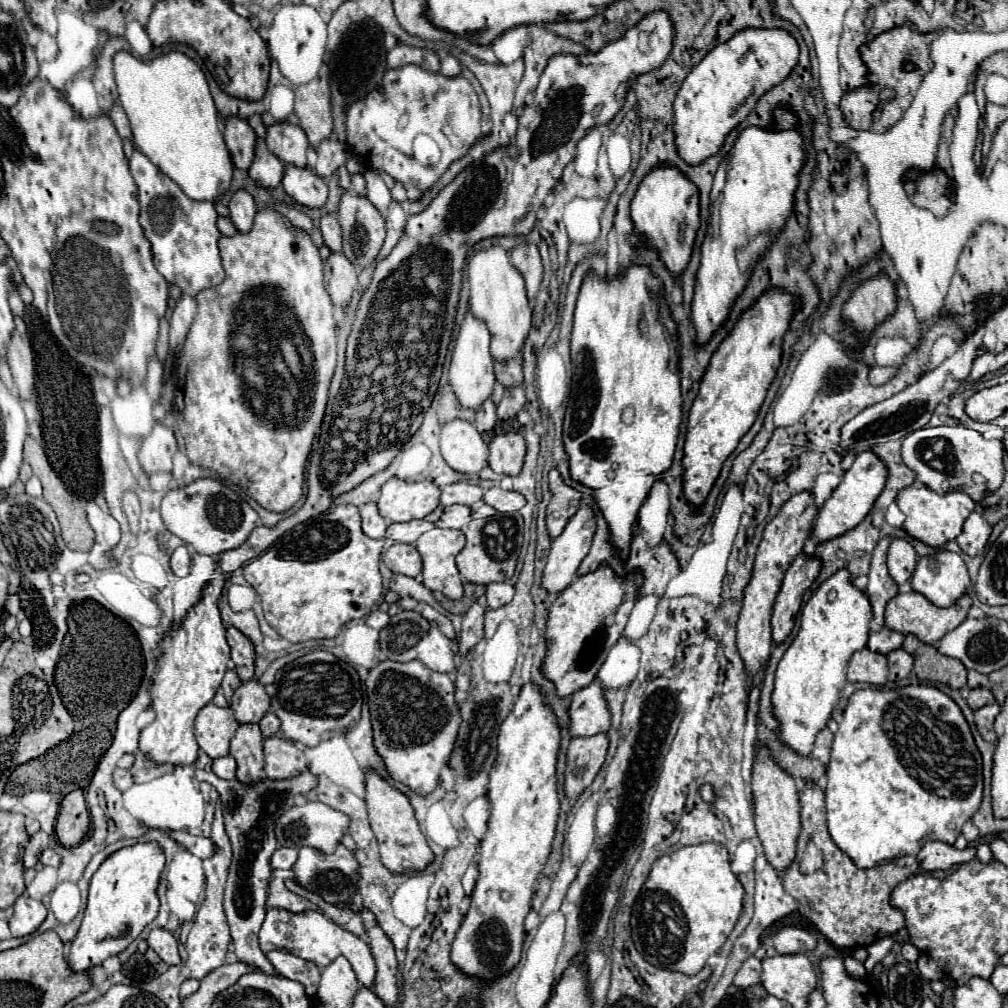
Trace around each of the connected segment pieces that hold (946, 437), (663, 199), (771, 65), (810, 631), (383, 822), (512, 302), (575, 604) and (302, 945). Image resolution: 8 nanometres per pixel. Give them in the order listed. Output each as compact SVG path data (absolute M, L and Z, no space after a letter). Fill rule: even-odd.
M935 426L911 432L901 446L901 456L907 468L933 492L947 494L951 490L965 492L973 502L981 502L985 494L995 492L1005 476L1003 468L1003 444L1001 440L985 440L979 432L961 426Z
M661 164L653 168L639 184L635 198L631 202L631 218L635 224L635 230L639 234L647 236L649 246L657 248L661 254L661 260L667 264L667 268L673 274L683 272L687 266L693 242L699 230L699 190L697 186L675 166Z
M745 28L737 34L733 34L727 42L715 46L685 78L681 84L681 90L675 98L675 144L679 148L679 156L687 164L699 164L705 158L717 154L721 148L721 142L733 130L757 104L761 94L777 86L777 82L783 82L789 72L795 68L799 60L799 44L797 40L783 28Z
M839 570L825 580L805 604L801 628L779 660L771 694L771 710L779 722L775 734L783 746L799 756L811 754L815 736L831 720L831 710L847 684L847 662L853 652L867 646L871 616L867 594L853 590L847 570Z
M367 772L365 776L367 784L367 810L369 810L369 822L375 832L375 838L379 842L381 862L391 874L411 874L411 872L423 872L433 862L433 852L425 840L425 836L419 830L419 824L415 820L413 806L409 804L407 796L401 794L397 788L389 786L379 774Z
M493 246L481 252L475 252L467 264L467 278L471 286L469 298L469 312L485 322L491 334L491 356L497 362L507 362L515 358L531 328L531 308L525 294L525 282L521 274L517 274L515 266L509 262L507 250L501 246Z
M601 564L597 570L579 576L579 580L557 594L547 620L545 638L549 650L543 672L555 682L559 696L571 696L595 680L607 652L625 630L641 584L643 574L631 572L627 576L617 576L611 566Z
M281 908L267 910L265 922L263 922L261 932L259 932L259 944L261 944L261 950L264 953L275 949L291 950L295 956L299 956L303 960L311 960L319 968L329 966L337 956L345 956L351 962L351 966L353 966L353 970L357 974L357 980L365 988L373 986L373 980L375 980L375 960L373 960L371 948L365 942L361 942L355 934L343 930L339 924L327 920L319 912L309 910L309 912L293 914L293 912L281 910ZM287 934L293 934L293 940L287 940Z

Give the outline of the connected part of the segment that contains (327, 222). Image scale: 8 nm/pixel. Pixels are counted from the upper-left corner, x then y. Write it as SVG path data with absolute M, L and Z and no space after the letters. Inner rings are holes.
M325 214L319 222L319 230L323 234L325 246L331 252L341 252L341 226L335 214Z

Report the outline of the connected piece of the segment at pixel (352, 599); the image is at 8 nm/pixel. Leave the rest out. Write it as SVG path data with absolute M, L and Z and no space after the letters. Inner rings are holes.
M337 506L329 514L315 516L277 538L263 556L251 560L243 568L245 580L257 590L263 602L265 620L289 642L335 638L343 624L355 618L365 618L377 604L383 592L380 574L383 540L365 538L361 530L359 510L355 506Z

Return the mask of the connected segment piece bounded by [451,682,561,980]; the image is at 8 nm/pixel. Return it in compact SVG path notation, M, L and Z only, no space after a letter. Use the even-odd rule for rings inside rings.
M533 682L523 684L511 714L501 724L497 740L499 756L489 774L487 786L491 816L479 848L481 876L451 948L453 964L469 976L493 980L509 972L521 958L521 946L525 940L523 920L531 910L533 884L551 854L559 816L559 744L559 722L551 706L545 702L541 688Z

